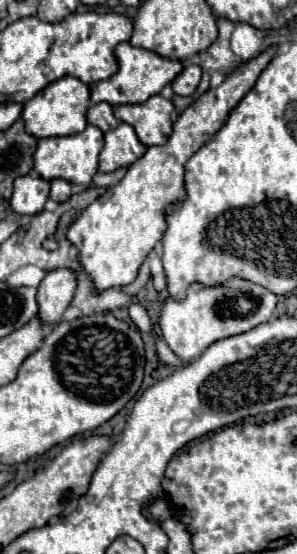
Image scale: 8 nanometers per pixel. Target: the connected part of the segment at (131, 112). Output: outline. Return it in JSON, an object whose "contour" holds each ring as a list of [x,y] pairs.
{"contour":[[[151,96],[145,104],[115,106],[113,114],[117,120],[133,126],[145,146],[165,144],[171,134],[173,102],[163,96]]]}

